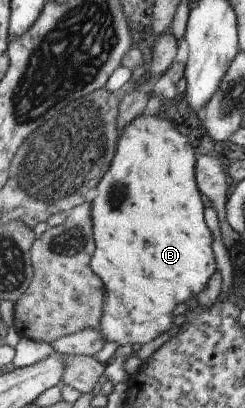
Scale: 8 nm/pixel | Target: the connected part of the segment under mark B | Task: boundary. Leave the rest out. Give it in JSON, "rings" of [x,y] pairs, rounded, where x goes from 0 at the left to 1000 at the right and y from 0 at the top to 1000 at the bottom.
{"rings":[[[596,270],[592,277],[551,287],[543,297],[510,306],[510,314],[490,324],[473,353],[469,387],[461,402],[445,412],[445,422],[420,431],[420,441],[404,446],[404,456],[388,458],[367,483],[367,507],[376,529],[376,566],[392,598],[388,623],[376,627],[367,650],[371,662],[416,686],[424,696],[424,748],[416,760],[416,782],[408,784],[408,811],[424,819],[433,838],[482,838],[494,848],[510,843],[571,841],[576,848],[641,824],[690,809],[694,794],[706,789],[706,765],[731,745],[763,743],[763,735],[788,733],[796,721],[812,721],[841,696],[845,686],[882,667],[878,627],[861,605],[865,581],[829,520],[837,520],[837,500],[820,490],[816,466],[800,449],[800,380],[788,355],[771,346],[763,331],[747,331],[722,306],[706,301],[673,275],[624,277]]]}

